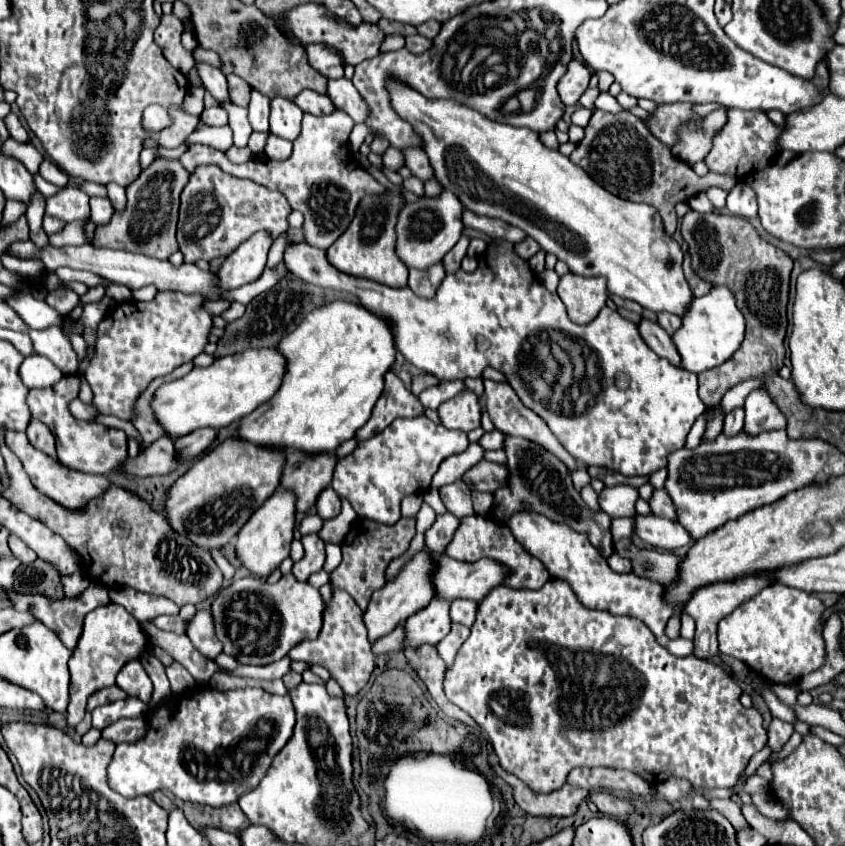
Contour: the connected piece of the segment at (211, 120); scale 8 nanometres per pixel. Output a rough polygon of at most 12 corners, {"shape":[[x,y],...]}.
{"shape":[[220,105],[204,109],[206,125],[228,125],[228,113]]}

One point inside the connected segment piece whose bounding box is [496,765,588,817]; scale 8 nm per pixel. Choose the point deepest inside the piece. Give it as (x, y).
(563, 803)

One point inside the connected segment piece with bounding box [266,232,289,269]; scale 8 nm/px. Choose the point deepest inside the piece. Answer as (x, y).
(278, 246)

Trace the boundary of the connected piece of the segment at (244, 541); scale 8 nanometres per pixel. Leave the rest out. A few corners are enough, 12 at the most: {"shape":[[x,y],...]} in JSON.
{"shape":[[276,493],[240,529],[236,559],[266,579],[290,557],[292,493]]}

